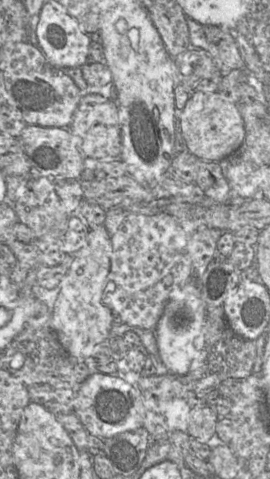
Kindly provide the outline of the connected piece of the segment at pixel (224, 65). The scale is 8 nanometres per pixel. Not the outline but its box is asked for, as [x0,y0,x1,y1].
[187,18,245,75]

